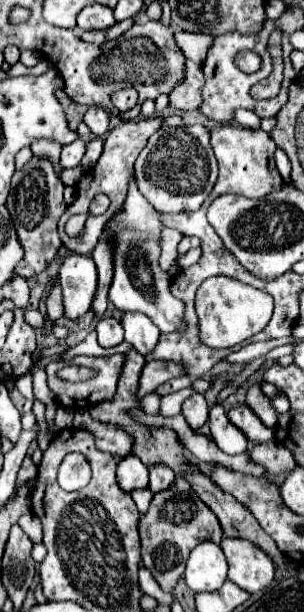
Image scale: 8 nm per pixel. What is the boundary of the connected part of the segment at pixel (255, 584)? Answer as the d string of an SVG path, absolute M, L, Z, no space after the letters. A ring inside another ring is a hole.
M225 538L221 548L229 562L229 580L239 588L255 594L273 582L275 566L271 558L251 542Z

